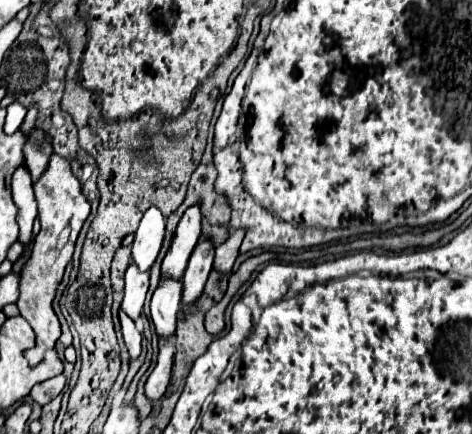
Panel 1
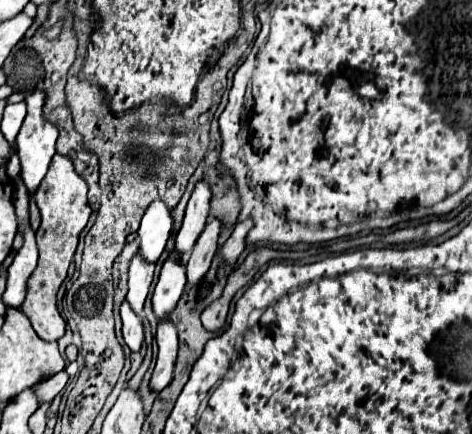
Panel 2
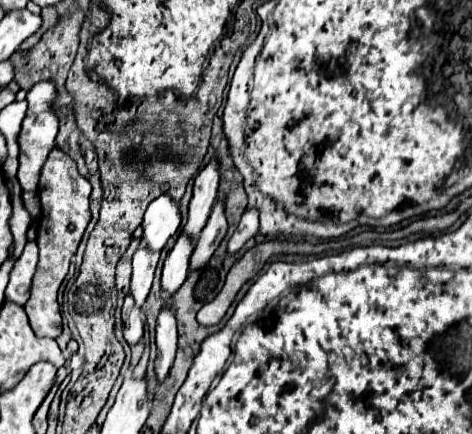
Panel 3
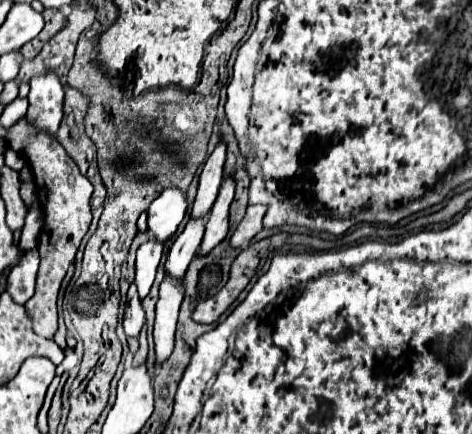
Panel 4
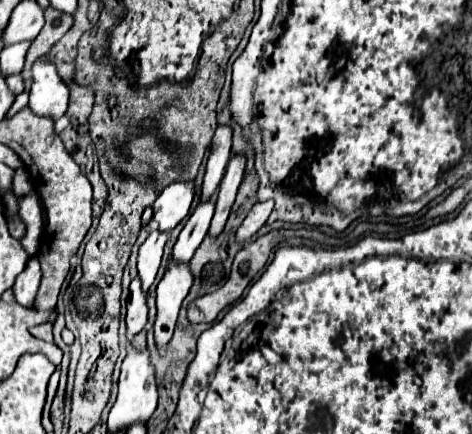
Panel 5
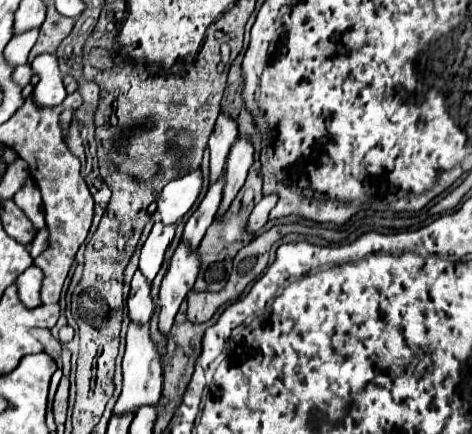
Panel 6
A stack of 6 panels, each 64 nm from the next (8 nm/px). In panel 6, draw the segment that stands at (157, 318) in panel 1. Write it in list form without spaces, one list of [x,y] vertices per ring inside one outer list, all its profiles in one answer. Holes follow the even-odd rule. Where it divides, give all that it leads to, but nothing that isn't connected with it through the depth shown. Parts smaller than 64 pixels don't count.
[[[224,176],[216,184],[212,184],[212,188],[208,188],[206,196],[202,198],[202,202],[198,204],[194,214],[188,218],[188,222],[184,226],[184,234],[182,234],[184,244],[192,244],[192,248],[200,246],[200,240],[204,238],[204,232],[212,224],[218,204],[222,200],[222,186],[224,186]]]

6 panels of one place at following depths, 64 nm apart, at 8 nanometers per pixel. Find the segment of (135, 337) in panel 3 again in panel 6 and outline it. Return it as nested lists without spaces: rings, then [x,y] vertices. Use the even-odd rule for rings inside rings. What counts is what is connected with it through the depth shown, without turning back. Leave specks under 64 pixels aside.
[[[136,272],[128,296],[128,318],[130,322],[136,324],[148,324],[152,312],[154,312],[154,302],[150,296],[150,284],[140,272]]]

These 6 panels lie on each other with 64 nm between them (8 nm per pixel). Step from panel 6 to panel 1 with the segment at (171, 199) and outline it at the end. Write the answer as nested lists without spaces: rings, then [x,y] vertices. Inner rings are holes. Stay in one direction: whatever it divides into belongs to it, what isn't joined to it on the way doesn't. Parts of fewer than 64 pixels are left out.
[[[148,208],[142,216],[132,242],[132,262],[140,268],[140,272],[150,270],[150,266],[154,264],[162,246],[164,226],[166,220],[158,208]]]

